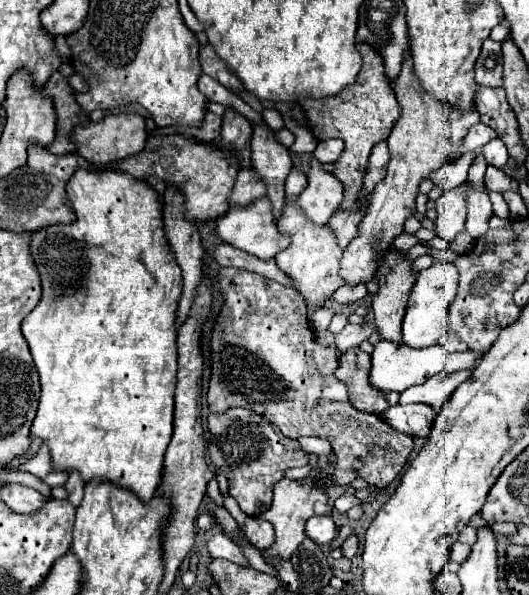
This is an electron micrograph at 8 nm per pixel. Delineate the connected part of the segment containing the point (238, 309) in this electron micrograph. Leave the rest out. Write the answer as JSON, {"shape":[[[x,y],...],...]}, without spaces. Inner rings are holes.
{"shape":[[[234,267],[220,271],[218,287],[224,291],[226,305],[222,307],[212,331],[212,377],[208,389],[210,411],[224,413],[232,407],[246,407],[258,415],[264,415],[290,439],[310,435],[330,441],[338,459],[334,471],[334,481],[338,485],[348,485],[356,477],[362,477],[376,487],[390,485],[402,471],[414,447],[414,439],[392,429],[380,415],[362,413],[354,409],[350,401],[346,401],[346,385],[338,383],[334,377],[338,353],[334,347],[322,347],[316,343],[302,297],[298,297],[292,287]]]}

